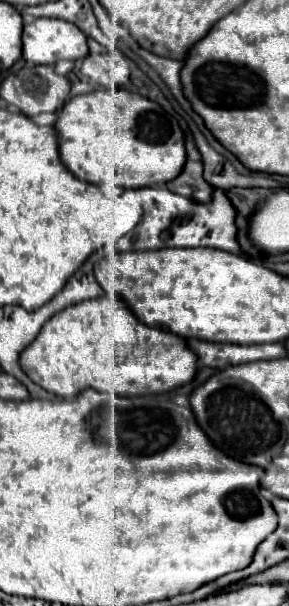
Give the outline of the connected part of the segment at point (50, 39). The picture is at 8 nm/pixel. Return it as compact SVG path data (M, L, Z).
M36 18L22 30L22 58L34 64L78 60L88 54L86 36L78 26L58 18Z

